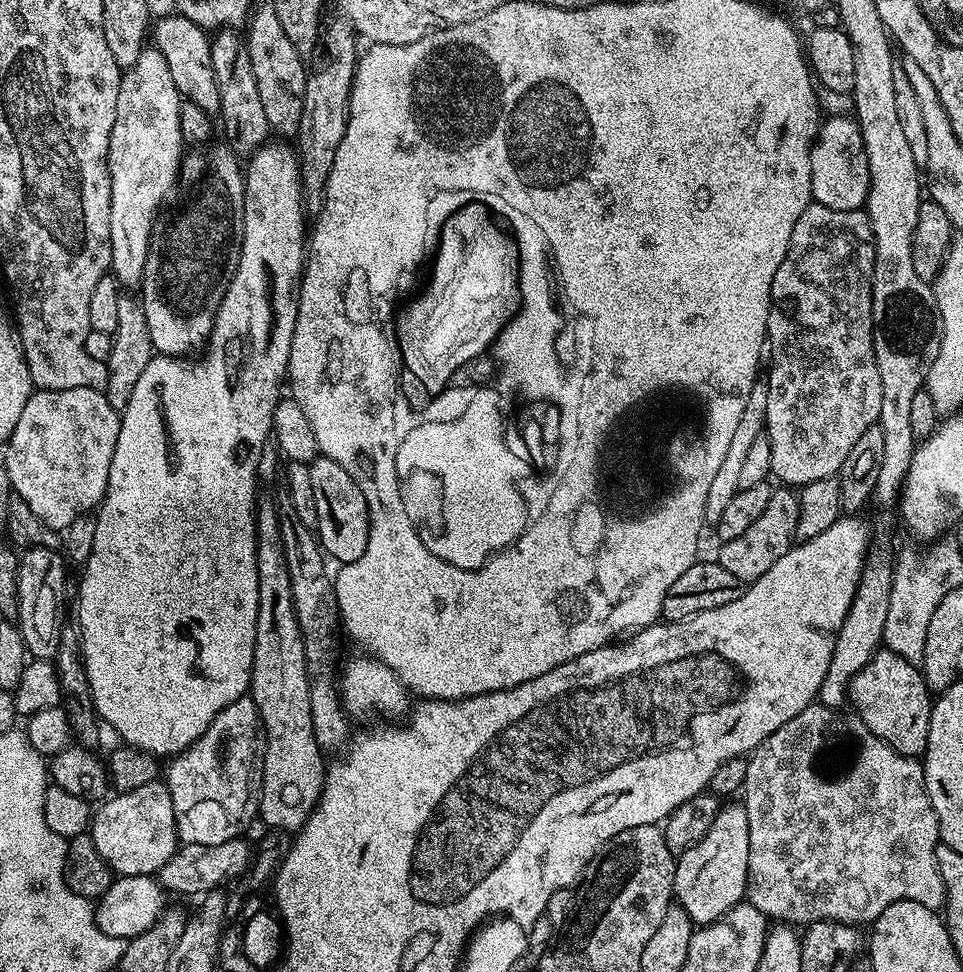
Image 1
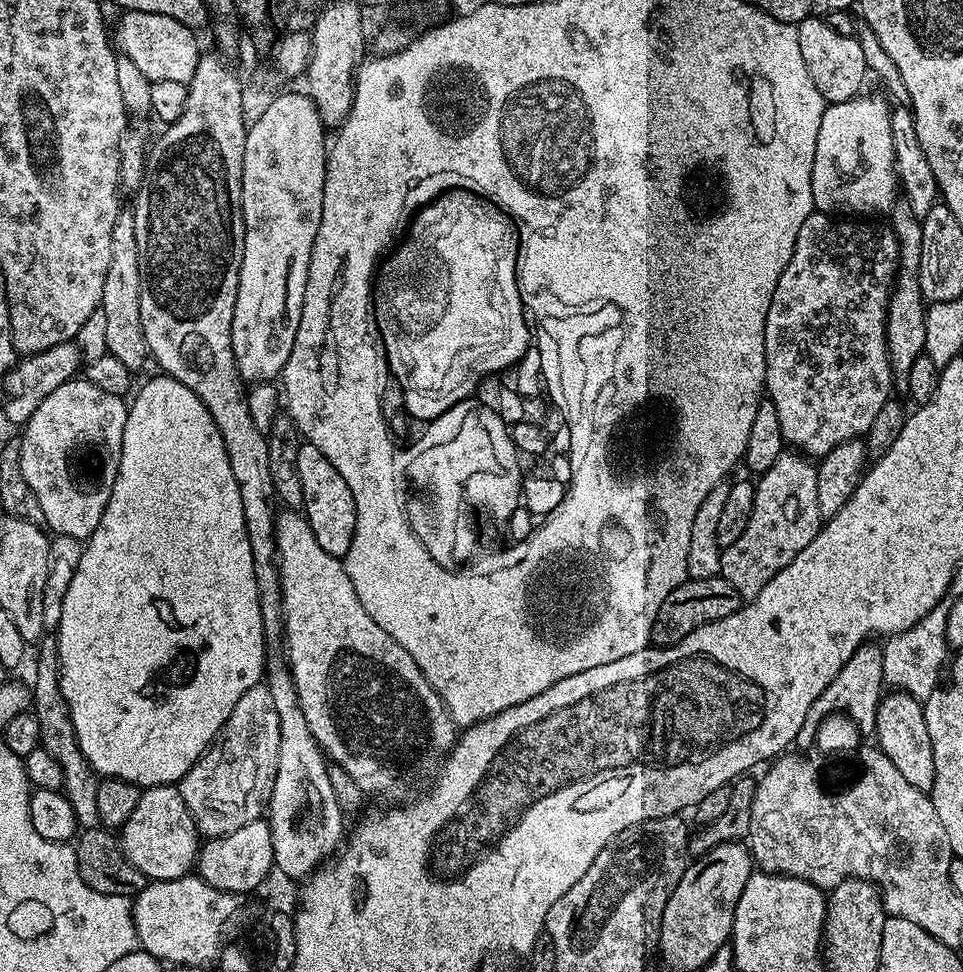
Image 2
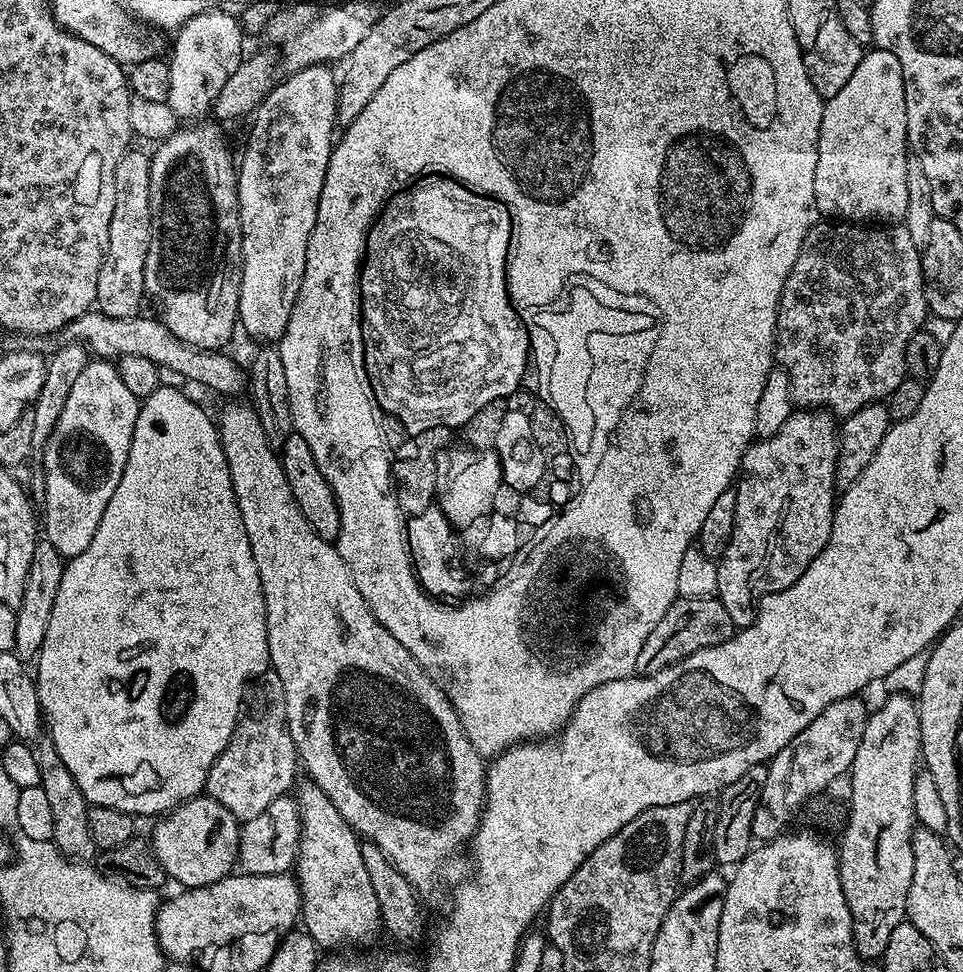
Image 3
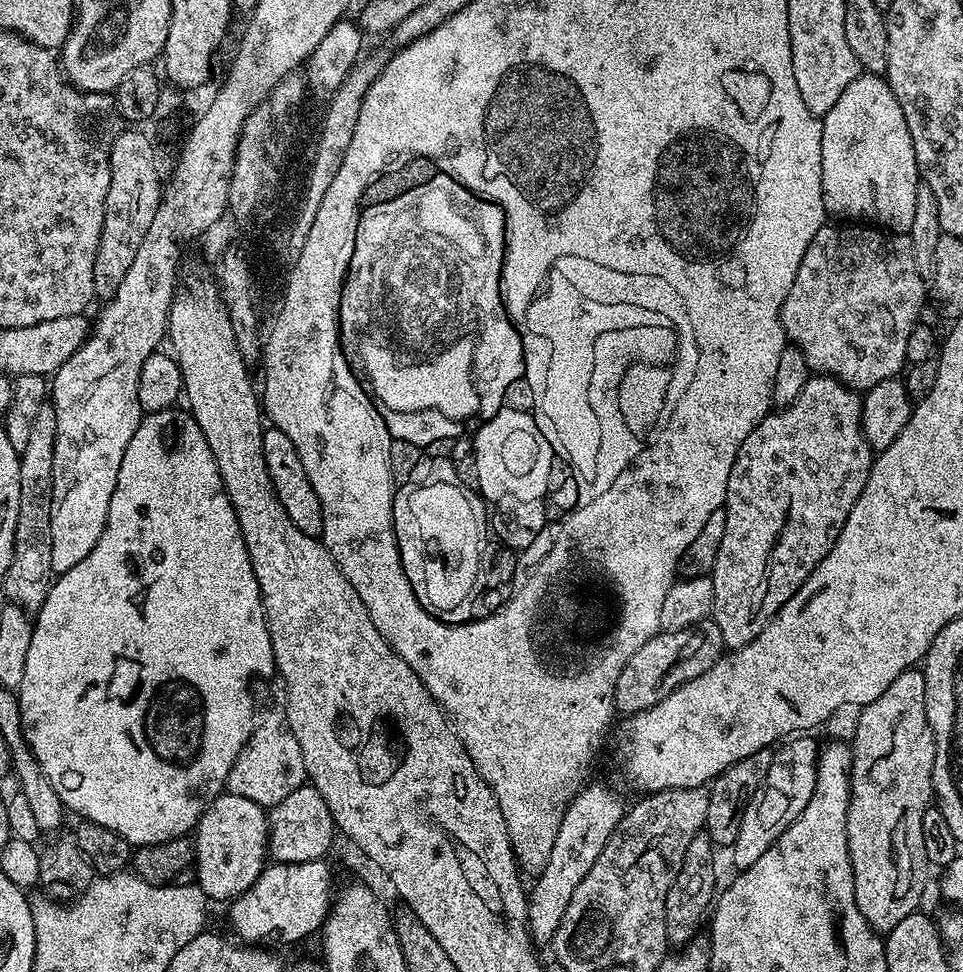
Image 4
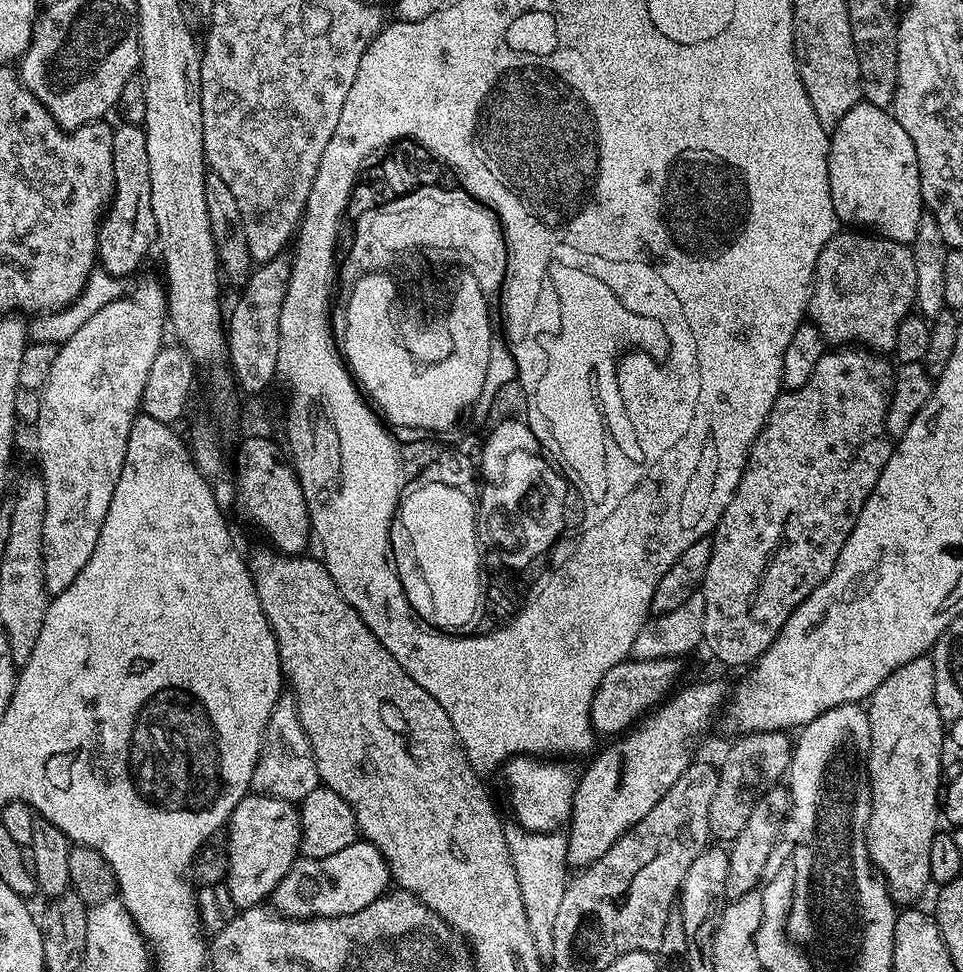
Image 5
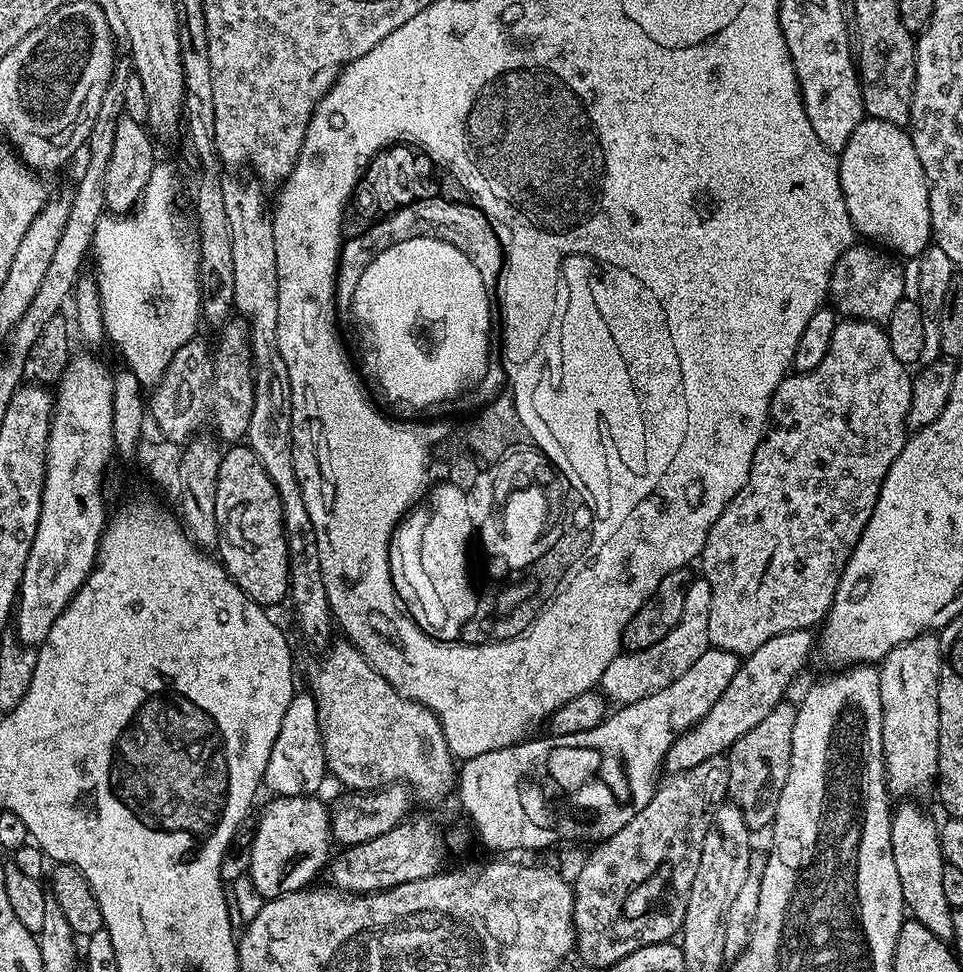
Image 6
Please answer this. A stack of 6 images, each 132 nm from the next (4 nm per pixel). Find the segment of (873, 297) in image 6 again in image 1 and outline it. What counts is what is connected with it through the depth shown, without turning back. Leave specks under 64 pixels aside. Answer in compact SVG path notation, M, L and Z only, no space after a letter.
M810 203L802 214L798 214L798 222L794 222L794 234L790 234L790 246L786 250L786 258L782 258L782 266L778 266L778 274L774 274L772 283L772 301L768 307L768 335L766 348L772 351L772 365L768 368L766 383L766 435L770 442L770 462L772 476L780 479L784 486L803 486L810 482L818 482L818 478L835 477L839 473L842 462L846 462L846 454L854 450L854 442L862 438L865 430L870 430L880 418L882 410L882 378L878 374L878 362L874 358L874 342L872 341L872 275L874 274L874 234L870 226L867 211L830 210L830 206Z

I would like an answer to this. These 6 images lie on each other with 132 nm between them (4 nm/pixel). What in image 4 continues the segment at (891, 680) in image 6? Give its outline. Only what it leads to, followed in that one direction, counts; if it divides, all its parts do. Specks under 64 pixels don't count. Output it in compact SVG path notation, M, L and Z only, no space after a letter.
M909 670L898 674L874 702L859 709L856 733L850 739L852 775L850 802L846 814L846 842L854 874L854 898L862 918L877 934L886 934L911 912L921 907L924 883L930 865L926 846L922 846L922 814L933 803L932 771L936 757L936 739L926 718L926 682L923 671Z

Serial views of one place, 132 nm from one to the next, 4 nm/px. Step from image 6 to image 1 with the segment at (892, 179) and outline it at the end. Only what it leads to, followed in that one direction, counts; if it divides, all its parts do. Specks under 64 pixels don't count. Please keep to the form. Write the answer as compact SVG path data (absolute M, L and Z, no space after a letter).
M832 114L821 123L820 131L816 134L816 141L812 143L812 153L810 154L810 186L813 201L822 206L830 206L830 210L863 209L867 205L870 174L866 162L866 150L862 142L860 127L857 126L851 115Z

